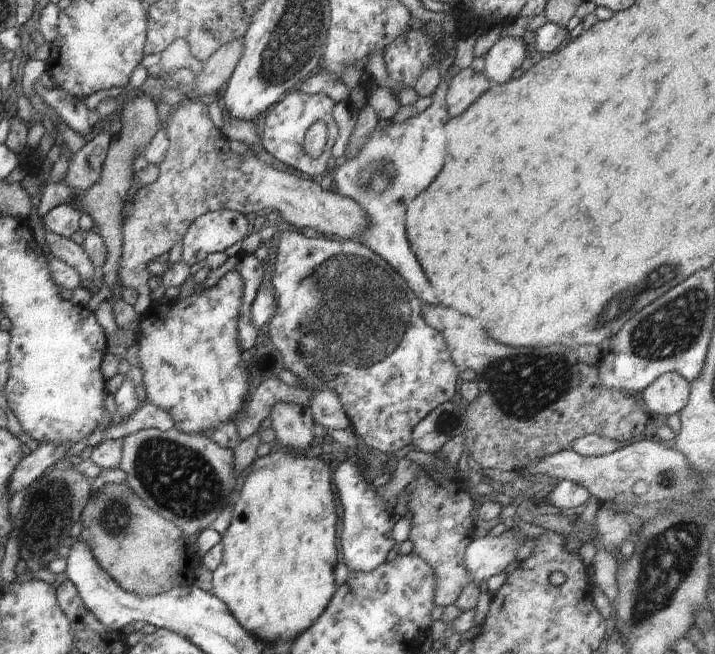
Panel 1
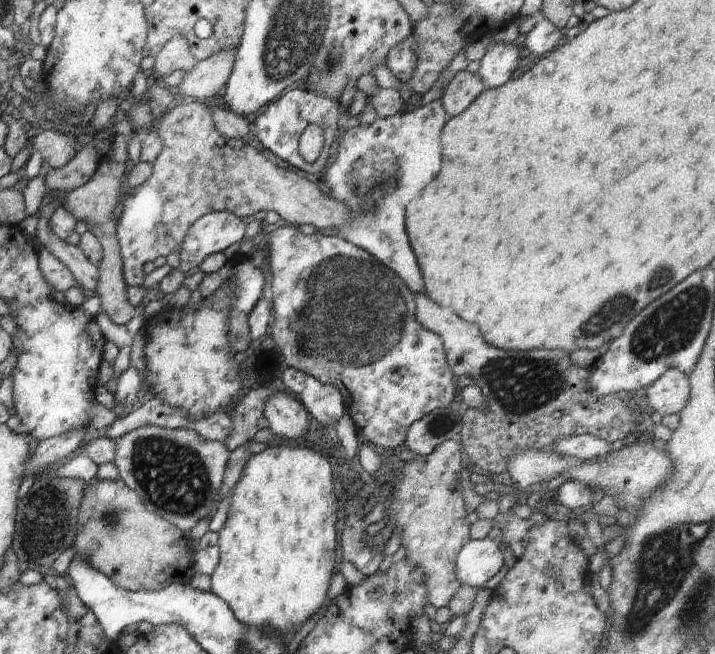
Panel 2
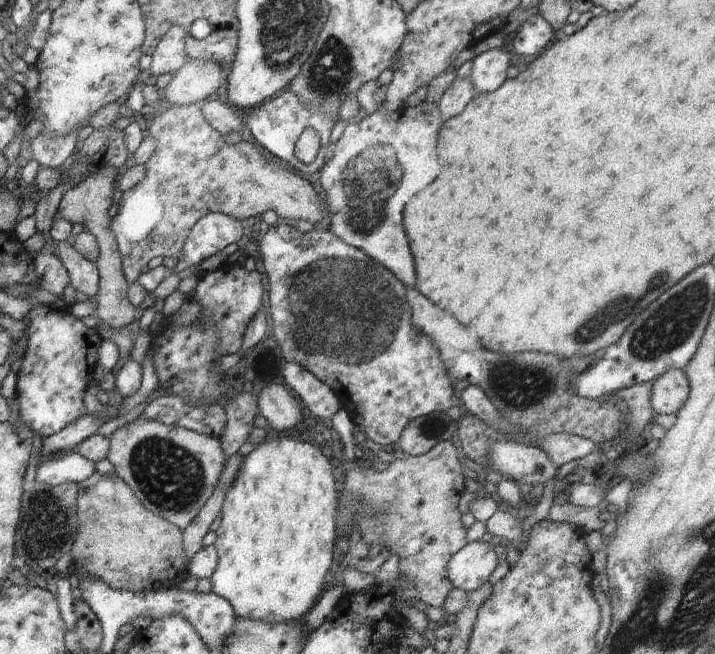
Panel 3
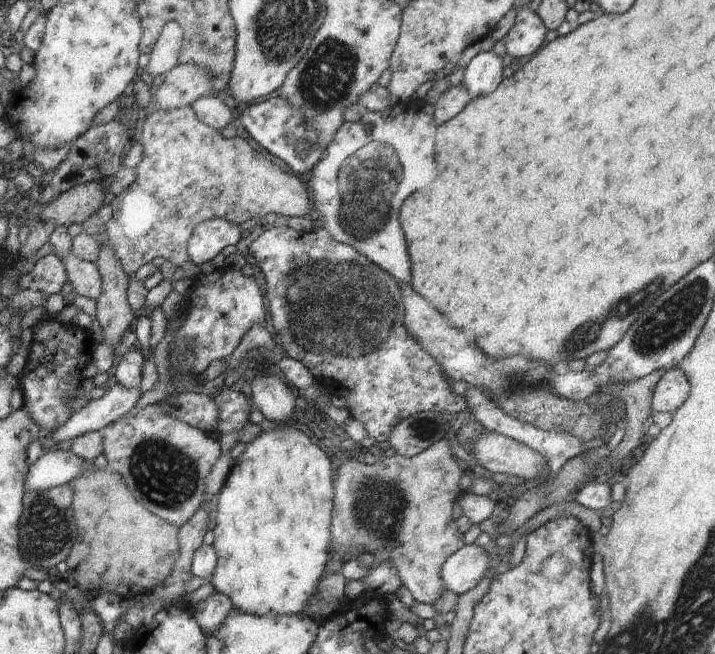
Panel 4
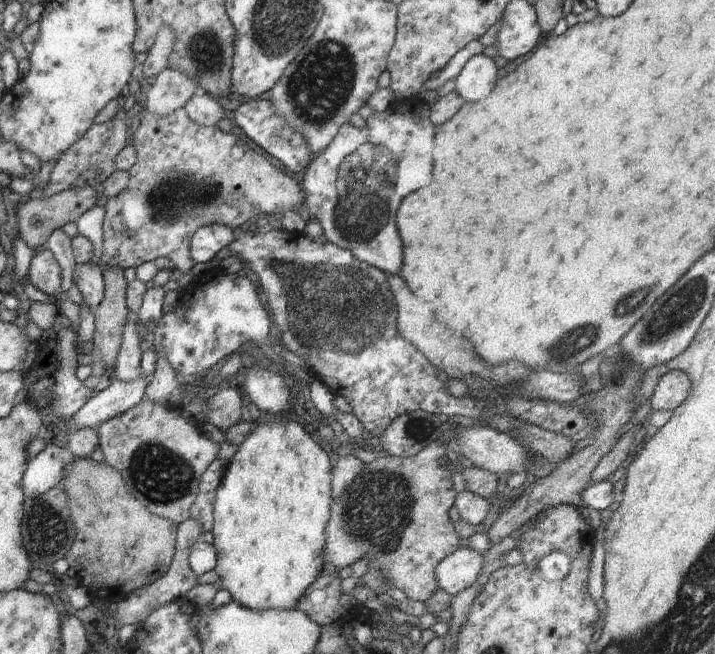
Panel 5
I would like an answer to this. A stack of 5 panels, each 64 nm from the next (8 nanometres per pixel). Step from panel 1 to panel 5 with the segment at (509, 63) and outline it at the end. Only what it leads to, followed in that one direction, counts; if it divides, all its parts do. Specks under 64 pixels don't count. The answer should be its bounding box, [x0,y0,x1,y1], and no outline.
[454,55,498,102]

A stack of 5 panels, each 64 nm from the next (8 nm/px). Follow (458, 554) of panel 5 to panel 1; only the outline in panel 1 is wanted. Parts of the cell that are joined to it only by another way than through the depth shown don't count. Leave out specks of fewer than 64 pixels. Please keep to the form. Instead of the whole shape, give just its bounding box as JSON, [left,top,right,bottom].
[465,529,519,584]

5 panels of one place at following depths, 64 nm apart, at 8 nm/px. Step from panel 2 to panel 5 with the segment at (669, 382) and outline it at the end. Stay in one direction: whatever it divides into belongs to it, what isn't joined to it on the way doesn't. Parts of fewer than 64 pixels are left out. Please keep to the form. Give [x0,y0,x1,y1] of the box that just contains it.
[651,369,689,411]

